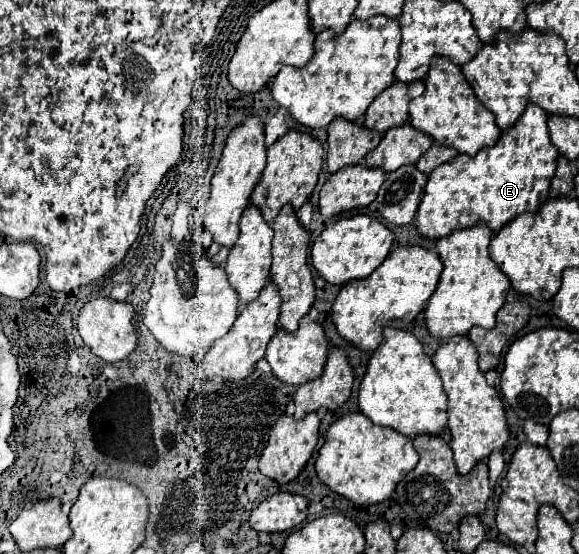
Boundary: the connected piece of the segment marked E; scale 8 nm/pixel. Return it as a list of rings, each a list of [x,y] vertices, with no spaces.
[[[529,103],[515,125],[507,127],[493,147],[483,147],[475,157],[461,153],[429,175],[415,219],[419,233],[435,241],[481,219],[491,231],[499,231],[515,215],[535,213],[549,197],[557,157],[559,151],[553,147],[547,131],[547,113],[539,105]]]

